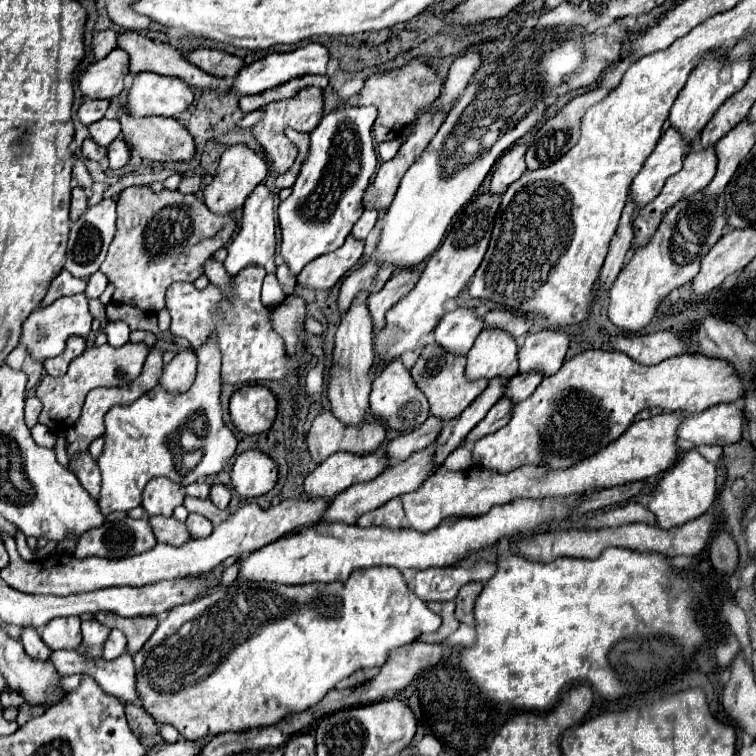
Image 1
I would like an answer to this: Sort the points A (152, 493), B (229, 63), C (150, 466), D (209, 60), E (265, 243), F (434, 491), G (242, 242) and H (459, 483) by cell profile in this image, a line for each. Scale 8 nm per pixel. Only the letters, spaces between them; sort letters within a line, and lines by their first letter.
A
B D
C
E G
F H

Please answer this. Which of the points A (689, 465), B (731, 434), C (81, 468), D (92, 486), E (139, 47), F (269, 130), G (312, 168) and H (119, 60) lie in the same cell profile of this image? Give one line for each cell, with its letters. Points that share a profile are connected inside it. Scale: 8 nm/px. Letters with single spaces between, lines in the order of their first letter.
A
B
C D
E
F
G
H

